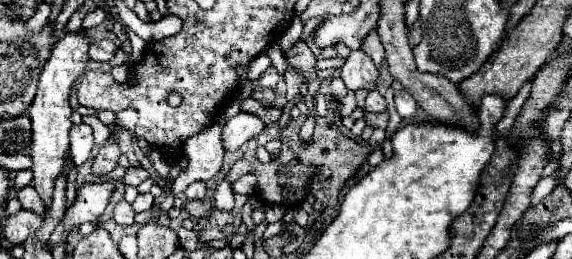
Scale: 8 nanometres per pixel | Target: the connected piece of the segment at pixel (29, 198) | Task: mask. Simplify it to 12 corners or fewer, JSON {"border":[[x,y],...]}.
{"border":[[31,184],[17,192],[23,208],[45,214],[45,204]]}

